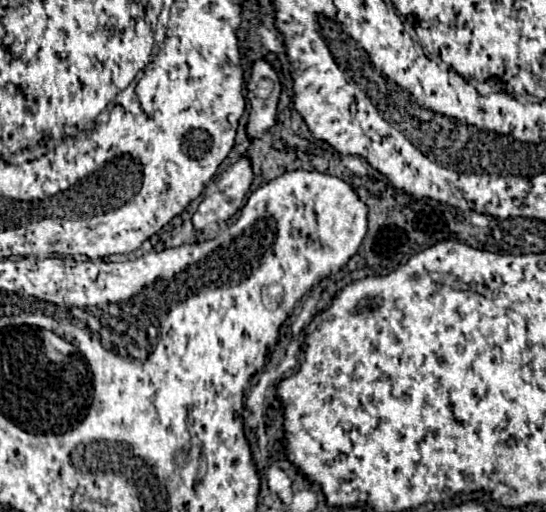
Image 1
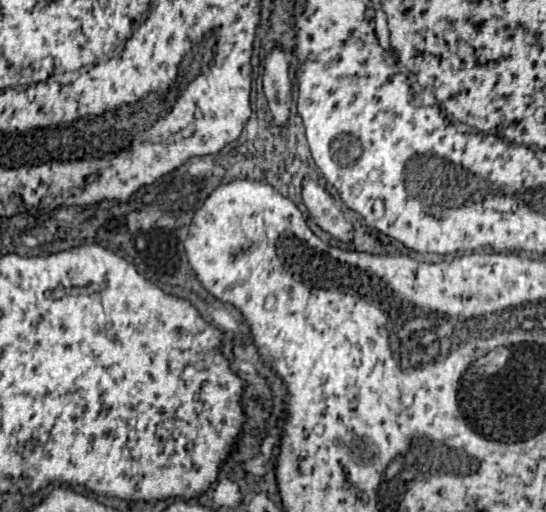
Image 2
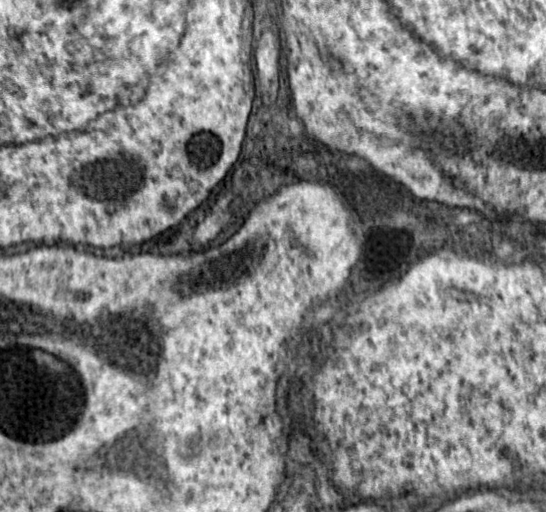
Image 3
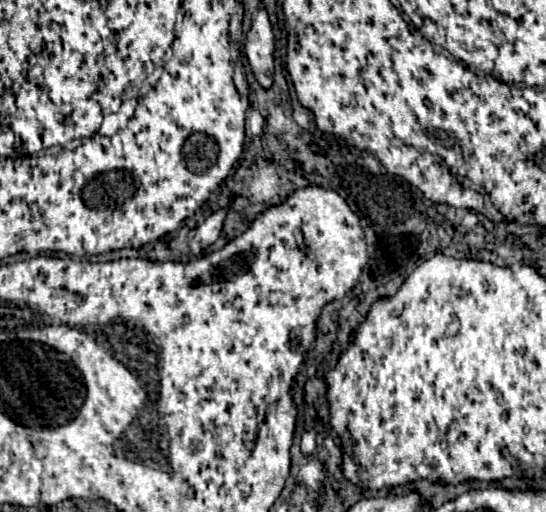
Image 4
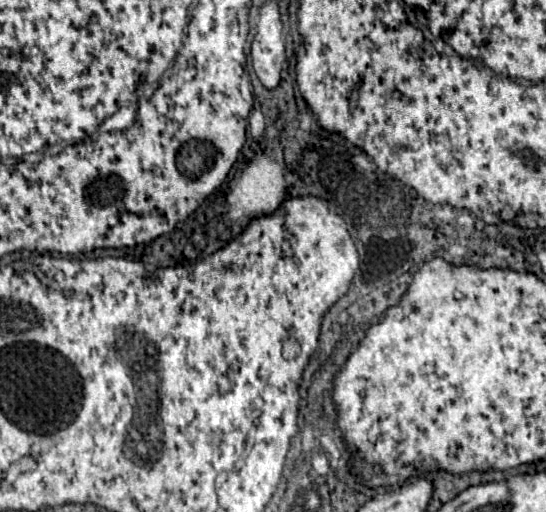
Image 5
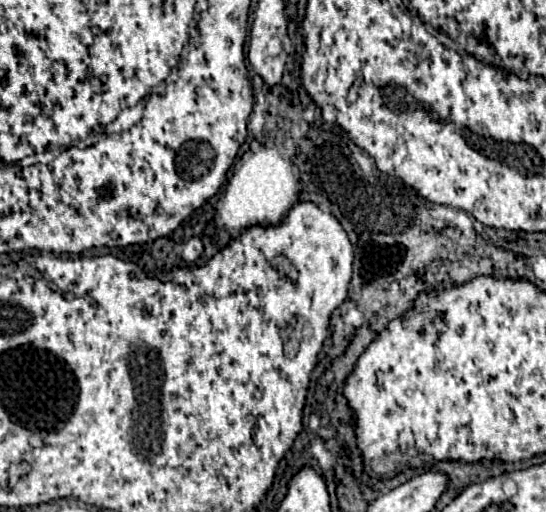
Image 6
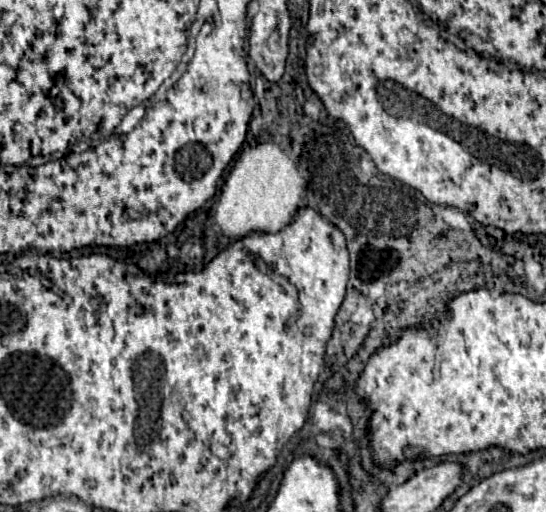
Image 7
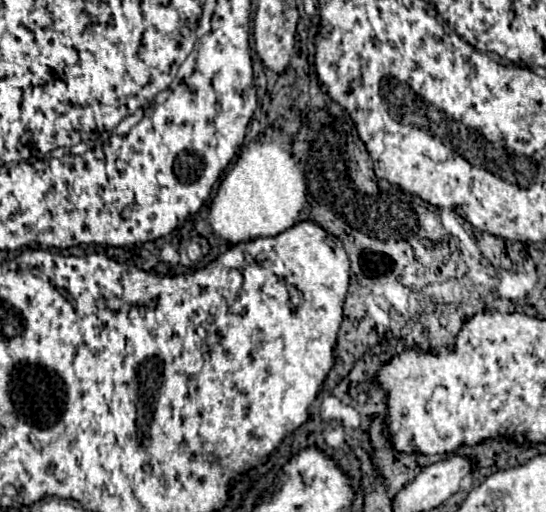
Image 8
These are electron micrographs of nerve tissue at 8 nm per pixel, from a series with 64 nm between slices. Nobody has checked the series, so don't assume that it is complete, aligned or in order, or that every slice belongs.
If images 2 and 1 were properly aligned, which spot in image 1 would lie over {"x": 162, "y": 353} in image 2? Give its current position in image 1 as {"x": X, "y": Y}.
{"x": 375, "y": 345}

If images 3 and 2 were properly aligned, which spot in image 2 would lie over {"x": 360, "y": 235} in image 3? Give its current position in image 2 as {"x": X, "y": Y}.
{"x": 188, "y": 239}

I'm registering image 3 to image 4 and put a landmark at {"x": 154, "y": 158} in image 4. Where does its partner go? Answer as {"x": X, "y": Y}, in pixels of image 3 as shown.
{"x": 156, "y": 154}

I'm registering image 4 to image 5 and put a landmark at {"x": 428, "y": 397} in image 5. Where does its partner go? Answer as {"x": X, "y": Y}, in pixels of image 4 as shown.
{"x": 427, "y": 396}

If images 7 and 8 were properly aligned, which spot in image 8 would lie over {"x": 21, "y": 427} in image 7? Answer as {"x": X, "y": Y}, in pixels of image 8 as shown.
{"x": 23, "y": 432}

